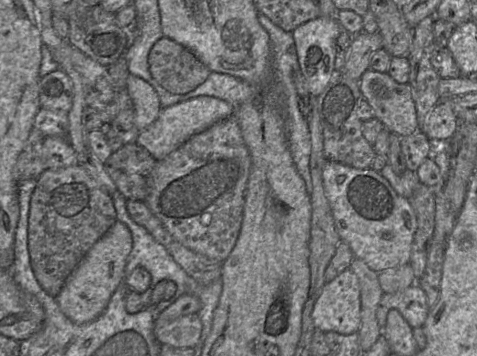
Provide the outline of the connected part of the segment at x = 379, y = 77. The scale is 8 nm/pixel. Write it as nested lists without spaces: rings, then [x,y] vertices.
[[[366,70],[359,79],[362,98],[390,133],[404,137],[419,131],[416,107],[409,83],[394,81],[389,74]]]

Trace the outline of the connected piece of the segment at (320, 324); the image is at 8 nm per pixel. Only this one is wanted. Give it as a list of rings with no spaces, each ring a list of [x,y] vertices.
[[[346,269],[332,281],[326,282],[316,299],[311,318],[315,329],[342,335],[357,333],[360,327],[360,287],[357,276]]]

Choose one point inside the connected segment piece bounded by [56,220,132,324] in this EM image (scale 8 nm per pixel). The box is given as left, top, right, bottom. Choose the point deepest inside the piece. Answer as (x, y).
(86, 292)

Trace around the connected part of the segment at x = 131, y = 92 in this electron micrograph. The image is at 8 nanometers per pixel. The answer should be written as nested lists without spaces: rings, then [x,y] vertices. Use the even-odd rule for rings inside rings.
[[[131,74],[125,88],[132,101],[134,125],[141,132],[156,121],[162,109],[159,96],[148,82]]]

